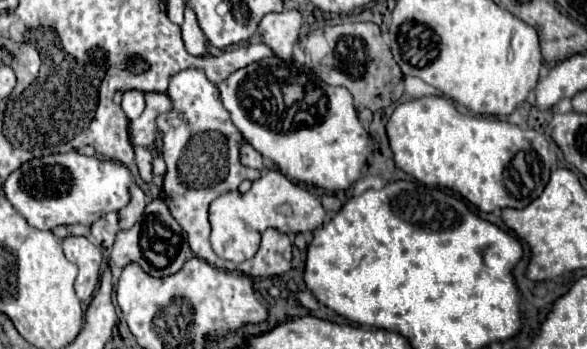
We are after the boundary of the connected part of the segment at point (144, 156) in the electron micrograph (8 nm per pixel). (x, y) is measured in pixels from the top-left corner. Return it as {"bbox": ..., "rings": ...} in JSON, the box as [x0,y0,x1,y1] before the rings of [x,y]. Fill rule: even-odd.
{"bbox":[134,146,162,186],"rings":[[[134,146],[134,152],[136,152],[136,166],[138,166],[138,172],[140,172],[140,178],[144,182],[154,180],[154,182],[158,182],[158,186],[162,186],[162,176],[156,178],[152,174],[152,154],[142,146]]]}

